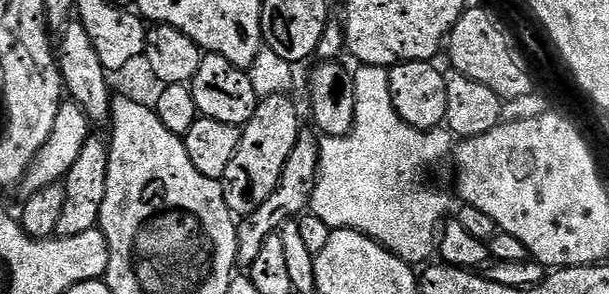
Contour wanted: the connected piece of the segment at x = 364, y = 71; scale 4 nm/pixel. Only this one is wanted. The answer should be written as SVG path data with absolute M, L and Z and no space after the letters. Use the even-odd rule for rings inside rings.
M359 64L357 68L358 94L354 126L348 136L327 137L319 144L318 182L308 209L330 230L355 229L356 232L381 244L388 252L394 253L411 267L418 267L431 260L429 257L435 252L436 238L444 222L451 216L449 195L442 189L433 189L426 182L426 176L433 165L438 165L445 157L447 160L451 156L452 141L445 132L423 132L400 119L396 107L392 107L392 95L388 87L389 68L363 64Z

